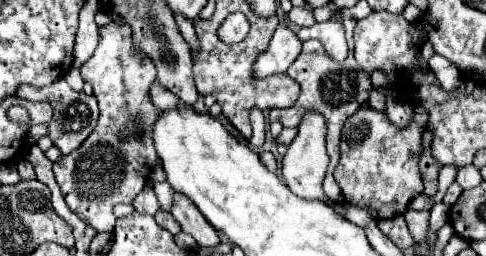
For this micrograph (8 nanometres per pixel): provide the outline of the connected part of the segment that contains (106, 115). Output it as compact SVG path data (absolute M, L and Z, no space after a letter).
M112 22L100 28L98 48L92 58L80 66L80 72L84 82L94 86L100 118L94 132L78 150L62 156L62 160L54 164L54 176L66 204L80 220L86 224L90 222L90 226L98 232L112 232L116 222L112 208L120 202L132 202L136 194L142 192L148 174L154 170L156 152L152 128L146 120L142 122L144 130L126 142L118 140L118 132L132 116L150 118L150 124L154 124L160 116L162 110L158 110L150 100L150 86L156 80L156 68L154 62L132 44L132 28L126 22Z

